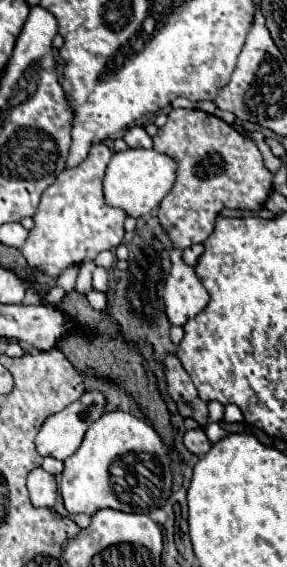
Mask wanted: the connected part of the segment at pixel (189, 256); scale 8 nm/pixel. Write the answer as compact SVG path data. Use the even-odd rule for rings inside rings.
M191 245L191 247L187 247L183 251L183 263L187 263L187 265L193 267L197 263L197 259L199 259L201 253L203 253L203 245Z

